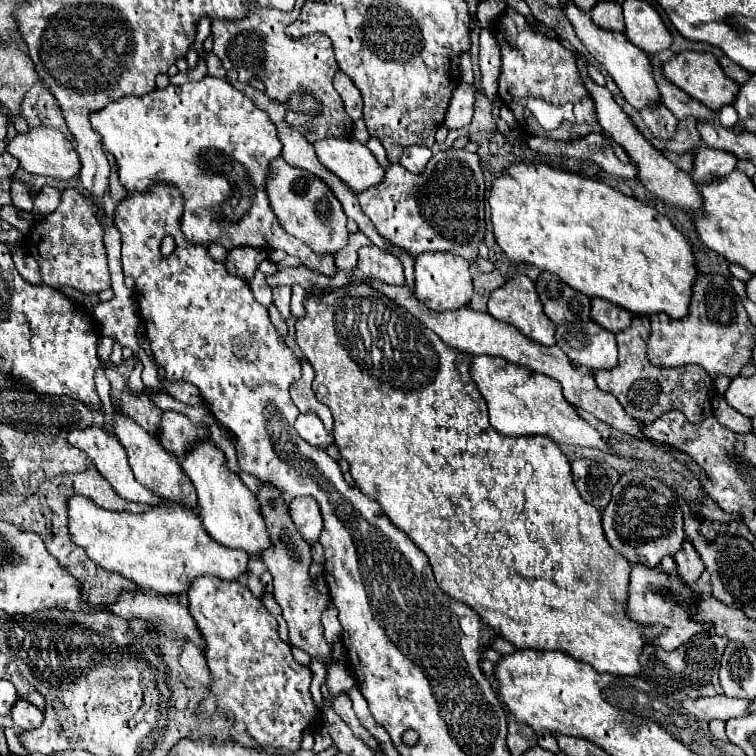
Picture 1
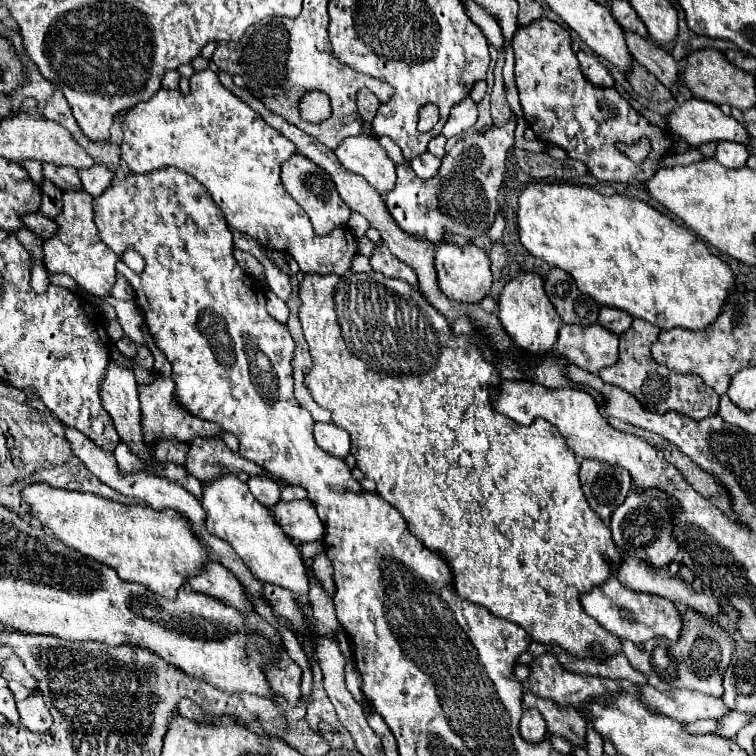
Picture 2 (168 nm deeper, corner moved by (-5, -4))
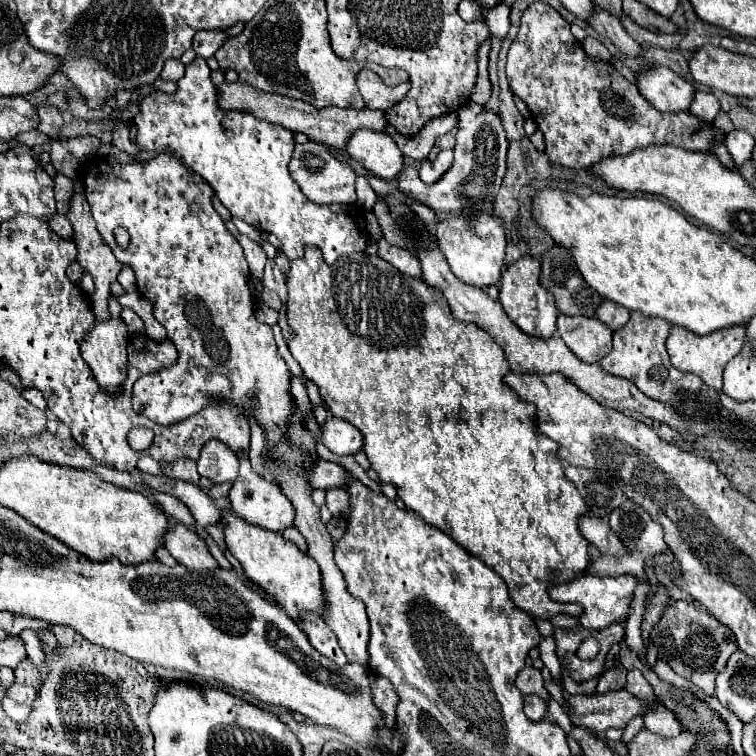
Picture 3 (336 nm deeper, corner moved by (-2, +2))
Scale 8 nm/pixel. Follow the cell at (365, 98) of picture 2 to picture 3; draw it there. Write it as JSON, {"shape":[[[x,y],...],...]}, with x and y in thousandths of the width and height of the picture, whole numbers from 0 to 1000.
{"shape":[[[479,90],[476,98],[474,98],[474,119],[476,119],[476,124],[479,124],[487,143],[492,143],[492,146],[513,146],[540,124],[542,108],[513,116],[503,106],[500,98],[495,98],[492,93]]]}

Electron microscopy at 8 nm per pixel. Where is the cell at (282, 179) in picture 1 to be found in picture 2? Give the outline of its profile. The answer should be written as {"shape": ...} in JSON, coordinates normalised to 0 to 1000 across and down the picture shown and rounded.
{"shape":[[[390,201],[372,220],[372,238],[374,238],[374,246],[380,249],[380,254],[388,259],[388,265],[393,265],[393,270],[409,283],[417,307],[430,310],[430,307],[438,307],[446,299],[456,299],[459,296],[459,291],[464,286],[464,275],[451,265],[451,259],[443,251],[443,243],[433,233],[433,228],[427,222],[422,222],[419,217],[414,217],[409,209],[403,209],[401,204]]]}

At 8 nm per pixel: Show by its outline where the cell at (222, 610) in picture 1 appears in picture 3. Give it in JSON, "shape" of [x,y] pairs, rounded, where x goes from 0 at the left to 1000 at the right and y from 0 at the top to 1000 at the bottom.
{"shape":[[[233,693],[222,704],[222,712],[217,712],[217,722],[233,738],[235,746],[246,749],[254,757],[259,757],[259,754],[280,757],[280,754],[291,751],[288,743],[275,730],[272,717],[259,704],[249,701],[241,693]]]}

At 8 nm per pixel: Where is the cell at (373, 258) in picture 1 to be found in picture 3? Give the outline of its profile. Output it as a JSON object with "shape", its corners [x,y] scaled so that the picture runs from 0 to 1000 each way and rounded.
{"shape":[[[503,315],[503,320],[500,320],[500,339],[508,341],[513,349],[524,352],[524,357],[529,357],[545,368],[556,368],[556,362],[558,362],[553,344],[540,331],[516,325],[508,315]]]}

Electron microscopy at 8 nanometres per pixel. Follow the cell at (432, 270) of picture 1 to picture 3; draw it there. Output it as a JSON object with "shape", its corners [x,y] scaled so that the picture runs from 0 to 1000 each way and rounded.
{"shape":[[[651,280],[646,283],[619,283],[630,288],[614,288],[616,283],[601,283],[593,291],[585,291],[577,299],[577,317],[579,328],[587,336],[595,357],[603,362],[606,370],[622,378],[646,381],[651,376],[659,376],[661,360],[667,352],[667,328],[669,328],[669,312],[664,291],[659,291]]]}

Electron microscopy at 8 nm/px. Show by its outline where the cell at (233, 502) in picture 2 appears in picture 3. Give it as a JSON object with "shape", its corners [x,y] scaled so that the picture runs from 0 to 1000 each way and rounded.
{"shape":[[[302,669],[294,672],[291,696],[296,701],[302,728],[307,730],[307,735],[315,738],[325,762],[336,772],[341,772],[349,783],[354,783],[365,796],[370,796],[376,810],[384,817],[392,820],[399,807],[413,807],[421,812],[426,810],[426,804],[429,804],[426,762],[423,762],[421,746],[407,733],[397,730],[373,706],[360,706],[354,701],[344,701],[341,696],[333,696],[331,690],[312,685],[312,680],[307,680],[307,675],[302,675]]]}

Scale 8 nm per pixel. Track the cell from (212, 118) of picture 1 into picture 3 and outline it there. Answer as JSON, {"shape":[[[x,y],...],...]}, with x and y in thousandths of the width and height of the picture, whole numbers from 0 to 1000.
{"shape":[[[259,74],[254,85],[246,87],[246,101],[238,106],[238,127],[217,124],[212,119],[201,119],[196,127],[185,132],[185,146],[177,156],[180,167],[180,190],[188,201],[230,201],[235,204],[246,220],[265,230],[286,254],[288,265],[307,280],[307,286],[320,288],[331,299],[344,307],[362,310],[373,320],[373,331],[384,344],[399,341],[402,328],[418,325],[426,333],[429,347],[442,349],[450,339],[466,333],[481,333],[487,325],[487,310],[481,299],[481,278],[476,272],[421,272],[402,262],[394,243],[381,230],[381,214],[389,198],[389,175],[376,172],[376,167],[365,167],[349,159],[341,159],[336,151],[325,146],[291,146],[286,135],[288,116],[280,111],[278,90],[270,77]]]}

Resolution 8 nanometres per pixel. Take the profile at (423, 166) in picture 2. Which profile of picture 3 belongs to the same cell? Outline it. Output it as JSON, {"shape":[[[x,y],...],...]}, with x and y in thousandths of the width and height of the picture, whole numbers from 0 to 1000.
{"shape":[[[585,198],[577,212],[561,212],[556,220],[556,235],[563,243],[577,241],[598,217],[598,198]]]}

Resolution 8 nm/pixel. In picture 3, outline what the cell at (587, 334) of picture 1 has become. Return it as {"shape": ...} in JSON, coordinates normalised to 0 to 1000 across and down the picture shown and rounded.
{"shape":[[[741,415],[738,444],[770,479],[794,479],[810,463],[810,437],[791,421]]]}

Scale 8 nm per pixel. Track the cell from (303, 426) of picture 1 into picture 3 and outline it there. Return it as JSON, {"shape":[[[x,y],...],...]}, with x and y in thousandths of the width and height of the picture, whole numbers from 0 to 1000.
{"shape":[[[439,550],[426,561],[426,587],[444,603],[463,603],[479,595],[479,574],[463,558]]]}

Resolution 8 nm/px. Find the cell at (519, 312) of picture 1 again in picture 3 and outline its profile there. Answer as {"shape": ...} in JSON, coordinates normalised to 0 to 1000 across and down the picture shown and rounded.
{"shape":[[[693,339],[677,352],[672,352],[664,360],[661,368],[661,402],[672,421],[696,442],[712,444],[712,447],[730,447],[735,439],[735,421],[738,421],[738,407],[733,402],[733,394],[725,384],[720,384],[712,373],[714,368],[714,344]]]}

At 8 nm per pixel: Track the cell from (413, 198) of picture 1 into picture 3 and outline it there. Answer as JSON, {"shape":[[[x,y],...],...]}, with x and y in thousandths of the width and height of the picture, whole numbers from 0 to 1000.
{"shape":[[[622,135],[606,146],[606,177],[603,177],[603,193],[601,193],[601,214],[595,225],[579,241],[561,243],[553,235],[550,222],[534,217],[534,222],[524,233],[526,251],[537,262],[556,267],[571,278],[648,280],[669,228],[669,198],[672,198],[672,185],[659,151],[651,146],[640,146],[640,140],[635,138]]]}

